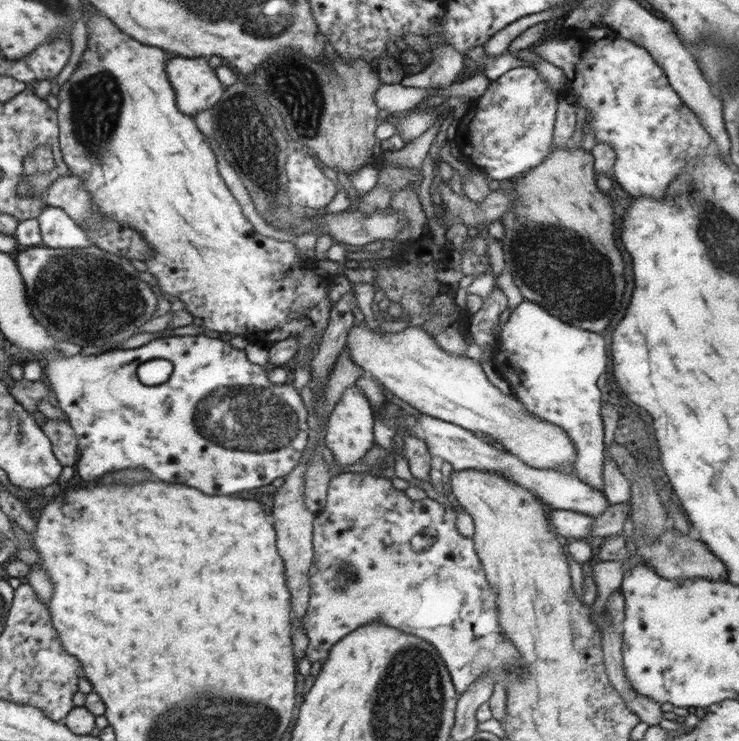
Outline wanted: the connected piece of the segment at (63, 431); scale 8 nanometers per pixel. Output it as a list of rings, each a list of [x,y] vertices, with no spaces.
[[[47,419],[40,424],[53,440],[54,452],[58,460],[66,466],[74,466],[78,460],[77,436],[71,424],[65,420]]]

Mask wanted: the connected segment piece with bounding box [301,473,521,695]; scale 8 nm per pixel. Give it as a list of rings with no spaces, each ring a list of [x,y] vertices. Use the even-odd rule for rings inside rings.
[[[347,473],[341,474],[333,478],[328,486],[327,502],[324,509],[318,512],[314,519],[314,532],[312,532],[312,541],[314,547],[314,560],[309,568],[309,585],[310,598],[309,606],[306,614],[301,618],[301,624],[306,629],[306,636],[308,637],[308,646],[305,651],[305,656],[308,660],[313,662],[323,662],[328,656],[330,649],[344,638],[349,632],[356,630],[358,627],[370,623],[383,622],[388,626],[397,628],[402,632],[408,633],[410,636],[420,637],[429,642],[434,649],[439,652],[443,663],[446,665],[451,676],[451,681],[454,683],[455,691],[461,695],[466,692],[475,680],[480,677],[492,675],[496,679],[496,683],[502,683],[506,680],[506,675],[510,669],[516,669],[521,666],[521,656],[517,648],[511,643],[510,639],[503,634],[503,630],[498,622],[499,610],[496,608],[496,594],[494,589],[488,582],[483,564],[477,555],[473,538],[464,538],[460,535],[456,528],[456,514],[459,507],[454,504],[442,505],[426,498],[424,500],[410,500],[404,491],[396,490],[392,486],[391,479],[384,477],[374,477],[366,473]]]

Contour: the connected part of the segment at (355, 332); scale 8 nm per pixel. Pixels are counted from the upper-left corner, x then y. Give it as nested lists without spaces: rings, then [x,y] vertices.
[[[362,323],[354,325],[348,334],[345,344],[351,362],[412,408],[473,433],[490,436],[531,468],[570,466],[574,470],[576,449],[568,433],[557,424],[526,410],[514,396],[504,395],[486,377],[476,359],[442,350],[418,326],[408,326],[396,333],[377,334]]]

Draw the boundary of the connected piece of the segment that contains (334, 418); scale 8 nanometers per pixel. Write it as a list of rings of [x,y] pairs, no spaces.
[[[356,385],[349,386],[340,396],[337,405],[331,410],[326,420],[327,433],[325,434],[325,446],[334,455],[336,468],[351,466],[362,460],[362,457],[375,443],[373,435],[374,412],[368,399],[360,394]]]

